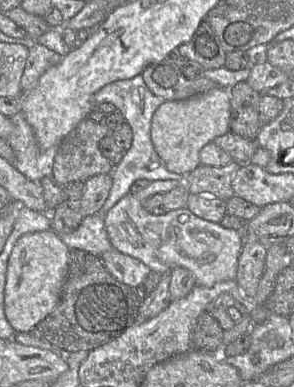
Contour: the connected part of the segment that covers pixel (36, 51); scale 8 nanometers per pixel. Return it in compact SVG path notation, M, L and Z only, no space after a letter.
M36 42L29 49L25 69L21 78L21 92L33 89L39 78L51 67L59 64L63 58L60 54Z

